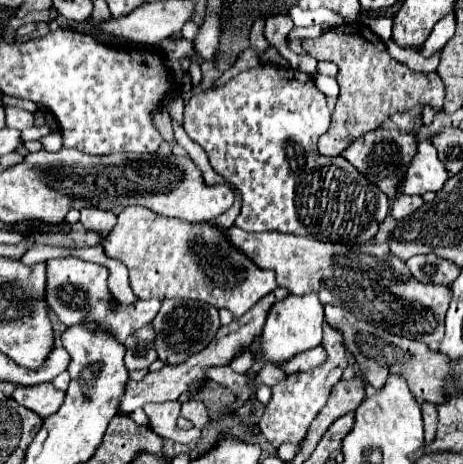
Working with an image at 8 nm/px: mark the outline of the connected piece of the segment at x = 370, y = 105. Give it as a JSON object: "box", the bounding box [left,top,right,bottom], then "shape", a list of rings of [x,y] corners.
{"box":[302,23,446,155],"shape":[[[356,23],[338,25],[328,29],[320,37],[302,39],[302,47],[310,57],[328,59],[338,65],[336,79],[340,83],[340,95],[332,111],[330,129],[318,141],[318,149],[322,155],[340,155],[360,135],[382,127],[382,123],[392,113],[406,113],[416,105],[428,105],[436,111],[442,109],[446,89],[440,75],[410,71],[404,63],[390,57],[384,41],[376,37],[368,27],[360,27]]]}

